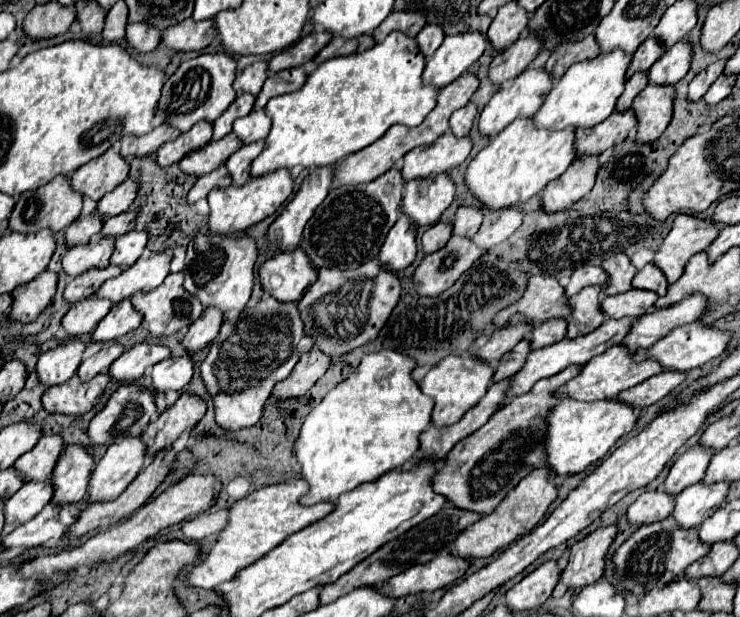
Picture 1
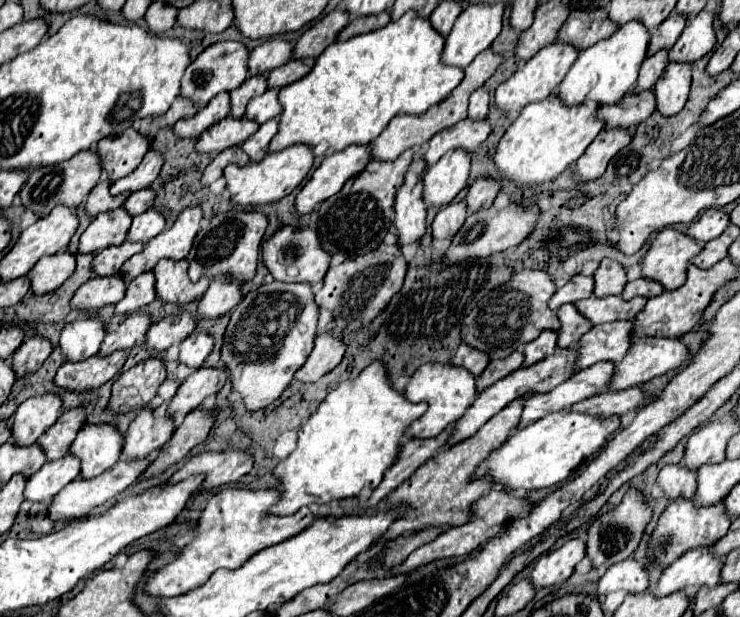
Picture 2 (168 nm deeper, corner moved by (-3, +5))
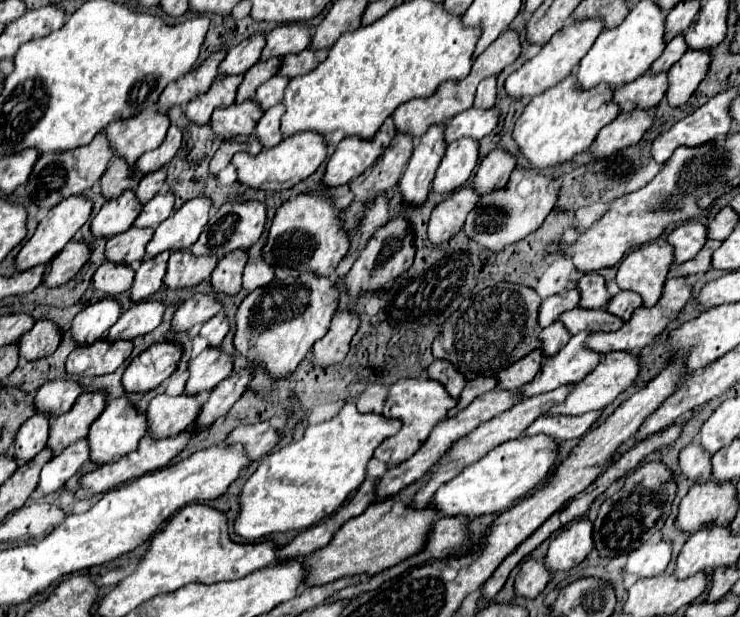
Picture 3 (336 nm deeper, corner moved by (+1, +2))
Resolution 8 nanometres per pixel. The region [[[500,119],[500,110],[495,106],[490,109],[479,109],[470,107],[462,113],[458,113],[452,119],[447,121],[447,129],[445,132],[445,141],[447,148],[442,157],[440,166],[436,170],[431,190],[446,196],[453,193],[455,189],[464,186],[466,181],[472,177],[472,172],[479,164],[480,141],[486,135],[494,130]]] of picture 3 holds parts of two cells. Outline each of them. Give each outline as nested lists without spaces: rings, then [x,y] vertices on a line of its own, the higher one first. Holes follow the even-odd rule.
[[[472,106],[447,121],[446,144],[464,137],[480,142],[494,130],[499,119],[500,110],[495,106],[490,109],[479,109]]]
[[[468,137],[447,144],[440,166],[436,170],[431,190],[446,196],[464,186],[479,164],[480,143]]]

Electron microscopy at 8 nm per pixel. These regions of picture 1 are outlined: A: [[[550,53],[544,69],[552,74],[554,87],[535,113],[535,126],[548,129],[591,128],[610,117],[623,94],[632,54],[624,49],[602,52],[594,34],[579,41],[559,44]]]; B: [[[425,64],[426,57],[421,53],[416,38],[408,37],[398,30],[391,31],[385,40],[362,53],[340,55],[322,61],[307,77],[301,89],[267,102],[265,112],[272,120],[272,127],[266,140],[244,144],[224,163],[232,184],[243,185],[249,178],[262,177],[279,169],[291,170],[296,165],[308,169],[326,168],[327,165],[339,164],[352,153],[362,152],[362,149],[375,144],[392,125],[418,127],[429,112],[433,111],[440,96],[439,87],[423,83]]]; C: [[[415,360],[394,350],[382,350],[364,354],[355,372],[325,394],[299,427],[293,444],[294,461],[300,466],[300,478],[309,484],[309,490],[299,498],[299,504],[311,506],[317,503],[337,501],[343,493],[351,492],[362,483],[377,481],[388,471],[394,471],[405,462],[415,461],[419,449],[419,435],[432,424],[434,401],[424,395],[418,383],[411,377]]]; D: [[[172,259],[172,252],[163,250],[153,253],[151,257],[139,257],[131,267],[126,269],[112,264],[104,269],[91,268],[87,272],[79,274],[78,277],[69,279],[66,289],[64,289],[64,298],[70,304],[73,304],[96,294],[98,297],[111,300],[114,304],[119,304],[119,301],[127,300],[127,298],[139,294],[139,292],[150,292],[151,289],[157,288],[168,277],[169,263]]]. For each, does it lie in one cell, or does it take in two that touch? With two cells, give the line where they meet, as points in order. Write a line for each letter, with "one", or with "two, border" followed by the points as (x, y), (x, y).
A: two, border (601, 53), (592, 58), (575, 62), (555, 84)
B: two, border (265, 141), (261, 152), (250, 164), (250, 177)
C: one
D: two, border (123, 269), (117, 276), (109, 278), (96, 293)

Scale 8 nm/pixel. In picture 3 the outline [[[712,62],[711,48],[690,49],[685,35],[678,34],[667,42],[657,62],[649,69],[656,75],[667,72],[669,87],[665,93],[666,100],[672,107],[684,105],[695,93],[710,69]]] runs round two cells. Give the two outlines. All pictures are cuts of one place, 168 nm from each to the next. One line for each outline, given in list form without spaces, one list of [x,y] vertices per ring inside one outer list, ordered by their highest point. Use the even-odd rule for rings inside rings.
[[[678,34],[670,42],[667,42],[665,51],[662,52],[657,62],[649,69],[649,73],[656,75],[662,72],[668,72],[670,67],[674,66],[684,53],[688,51],[688,44],[686,44],[685,35]]]
[[[711,48],[690,49],[668,70],[668,91],[666,100],[672,107],[684,105],[695,93],[710,69]]]

